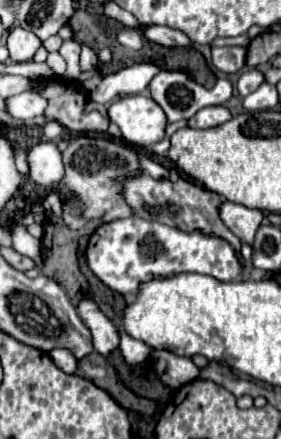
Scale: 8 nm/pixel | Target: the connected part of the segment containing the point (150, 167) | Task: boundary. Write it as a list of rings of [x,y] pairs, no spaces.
[[[139,156],[139,163],[143,168],[143,171],[147,174],[150,174],[152,178],[161,180],[169,177],[169,170],[167,168],[153,161],[147,156]]]

